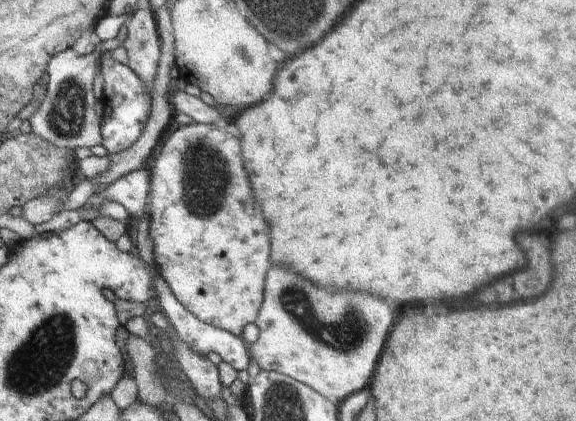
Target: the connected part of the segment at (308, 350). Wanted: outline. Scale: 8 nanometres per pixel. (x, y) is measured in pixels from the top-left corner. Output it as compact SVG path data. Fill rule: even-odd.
M274 265L265 281L265 301L255 325L259 329L259 338L250 349L261 370L286 374L322 397L341 401L351 393L369 387L380 349L392 325L392 311L384 301L366 293L336 291L328 295L328 291L304 281L302 275Z

